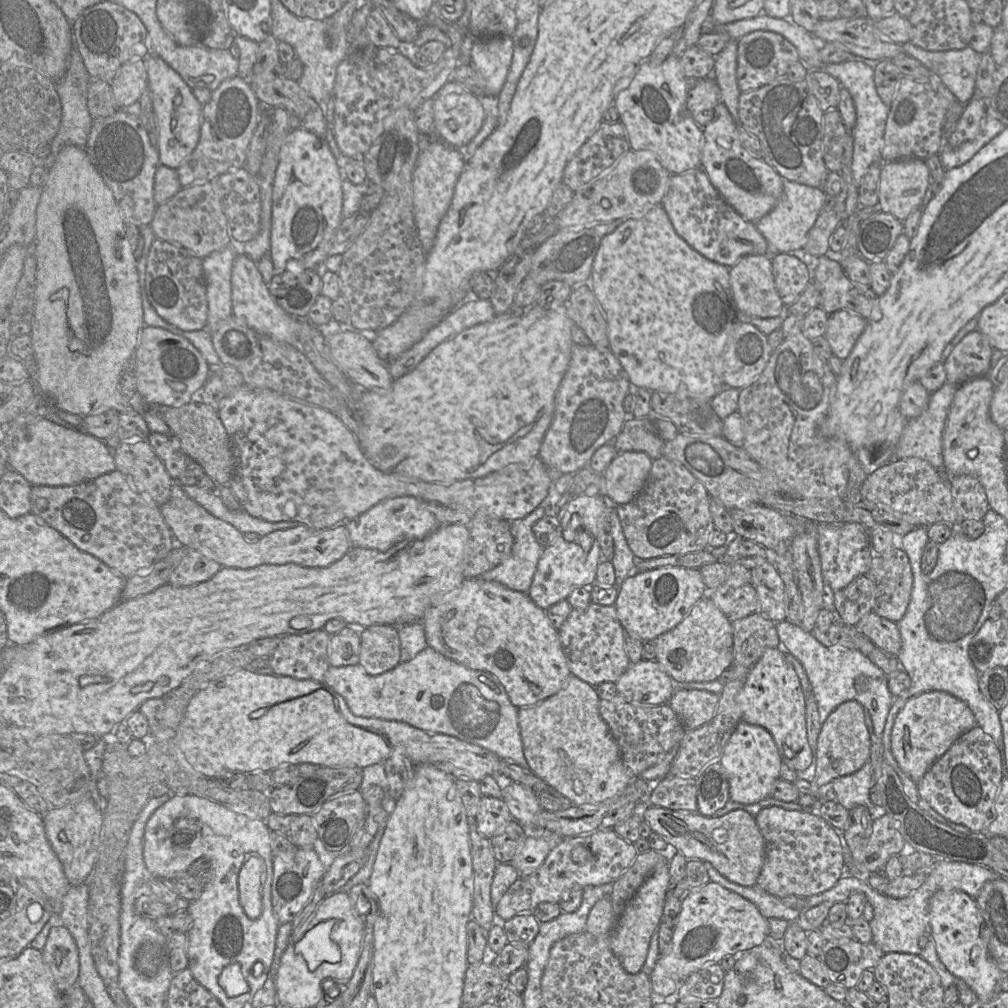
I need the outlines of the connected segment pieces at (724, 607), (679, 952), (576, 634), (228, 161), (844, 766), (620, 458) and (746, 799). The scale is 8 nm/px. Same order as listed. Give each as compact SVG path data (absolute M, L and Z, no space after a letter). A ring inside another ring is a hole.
M752 583L738 587L723 585L708 595L730 621L759 611L757 590Z
M710 881L688 891L681 902L672 941L650 975L652 991L664 997L673 994L691 973L708 964L719 963L727 955L739 956L761 945L769 935L769 919L753 903L718 883Z
M591 602L584 609L572 609L559 629L559 635L571 674L593 687L603 682L616 683L631 664L625 649L626 634L615 605Z
M235 75L212 91L210 100L203 105L199 142L176 169L182 188L212 181L229 170L244 168L248 146L261 114L262 104L248 79Z
M850 700L840 704L823 723L815 750L815 772L811 781L813 795L817 788L830 785L837 777L855 773L861 769L871 755L871 737L865 724L863 706Z
M645 452L618 453L603 473L603 495L616 505L630 503L642 490L652 461Z
M741 721L719 762L724 767L730 785L730 800L741 804L754 804L771 796L775 782L780 779L782 759L775 741L765 728Z

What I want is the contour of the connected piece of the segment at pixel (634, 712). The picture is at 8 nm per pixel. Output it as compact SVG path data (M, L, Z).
M618 694L609 700L600 699L600 714L608 724L620 749L622 761L633 779L658 763L675 745L680 744L686 734L680 719L668 703L638 706Z

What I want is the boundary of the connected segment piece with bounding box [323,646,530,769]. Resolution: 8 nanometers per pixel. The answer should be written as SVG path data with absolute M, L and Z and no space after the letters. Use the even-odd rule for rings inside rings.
M429 646L412 660L400 662L395 668L380 675L368 674L359 663L330 666L323 682L344 698L355 716L400 721L429 734L450 735L485 748L505 762L513 762L524 769L530 769L523 751L518 708L511 703L500 681L489 672L473 670L448 659Z

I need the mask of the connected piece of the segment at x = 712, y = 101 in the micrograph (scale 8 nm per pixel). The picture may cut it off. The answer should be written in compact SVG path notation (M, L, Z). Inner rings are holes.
M713 76L698 79L695 87L687 91L687 109L702 128L713 121L715 108L721 102L721 90Z

